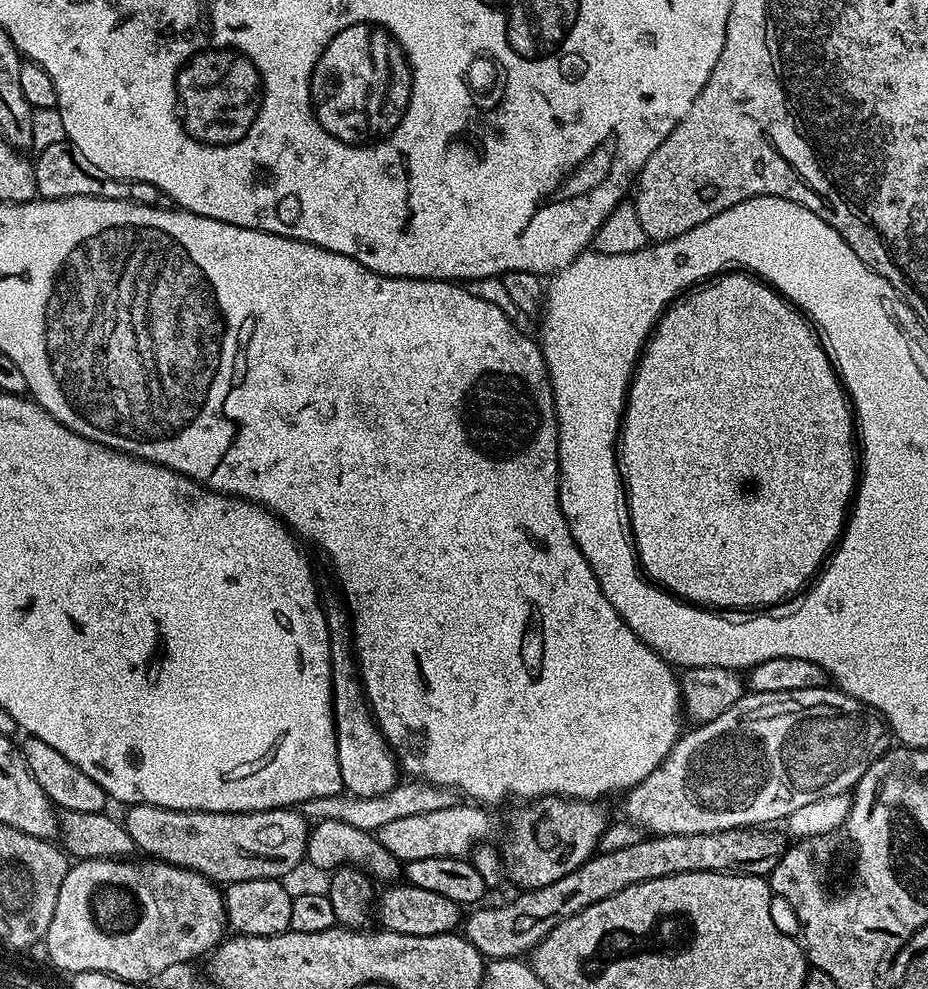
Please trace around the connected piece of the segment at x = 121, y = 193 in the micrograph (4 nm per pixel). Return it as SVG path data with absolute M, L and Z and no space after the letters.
M67 139L42 150L34 160L36 170L36 191L45 200L61 200L75 196L100 196L103 200L135 200L138 204L159 205L162 193L158 186L129 183L126 180L112 180L109 176L101 176L86 158L82 158L82 150L78 150Z

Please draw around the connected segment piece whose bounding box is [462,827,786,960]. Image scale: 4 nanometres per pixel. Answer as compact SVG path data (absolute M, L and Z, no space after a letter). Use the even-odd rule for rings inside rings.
M751 827L689 836L649 835L634 846L626 846L622 850L597 851L582 866L578 866L578 870L566 874L566 878L558 878L558 882L550 882L550 886L521 891L517 900L501 908L480 906L469 911L472 913L469 916L467 913L463 921L462 935L486 958L511 960L531 953L533 948L539 946L540 940L546 938L554 926L566 922L566 918L638 882L687 872L730 872L767 877L774 870L777 857L786 848L783 835L775 836L768 831L772 830Z

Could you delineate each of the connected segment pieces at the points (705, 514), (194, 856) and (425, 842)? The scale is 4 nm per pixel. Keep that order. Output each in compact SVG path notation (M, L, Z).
M736 274L740 276L728 275L717 275L711 282L689 291L683 298L677 299L665 311L664 315L656 321L656 327L648 343L645 344L644 351L640 354L632 383L628 385L628 399L624 410L622 431L618 437L618 460L622 465L624 490L628 497L628 517L632 520L632 538L643 575L649 581L671 590L679 599L697 606L707 606L712 610L756 610L761 606L775 606L789 599L793 594L799 593L817 575L818 569L825 563L829 553L833 551L834 545L839 541L844 531L846 513L849 511L850 501L853 499L854 489L858 484L858 444L854 439L854 412L850 407L850 397L838 375L837 369L834 367L833 361L830 359L829 353L818 339L813 325L779 292L769 287L767 283L761 282L748 274Z
M133 804L122 816L124 829L145 857L188 868L220 886L243 880L280 880L308 855L310 821L296 808L261 812L187 812Z
M458 802L446 810L431 814L413 814L411 818L397 818L374 833L381 846L390 850L397 860L407 862L418 858L467 857L481 842L491 841L492 820L483 807L472 802Z

